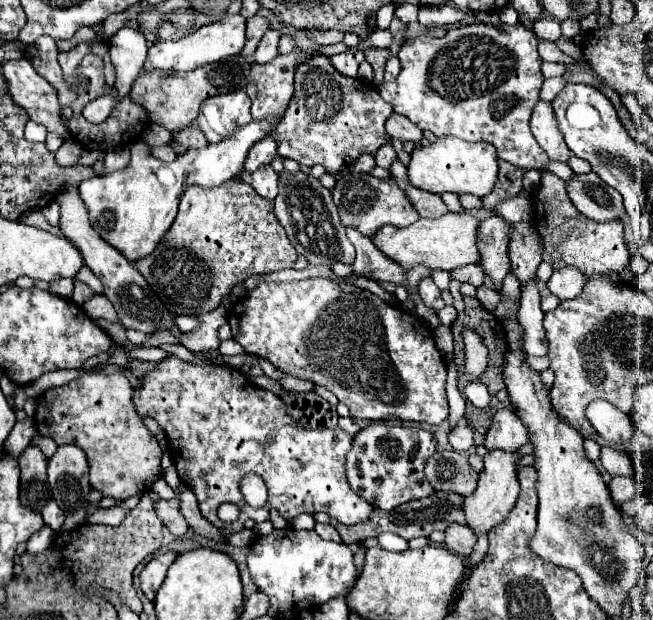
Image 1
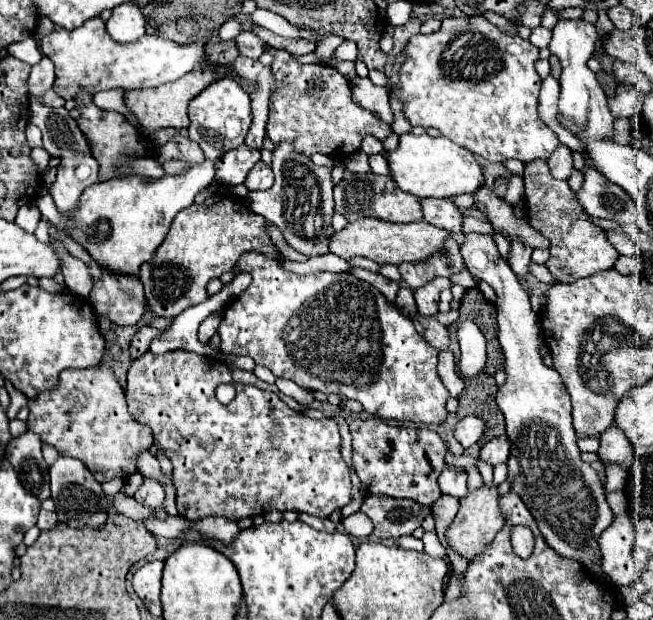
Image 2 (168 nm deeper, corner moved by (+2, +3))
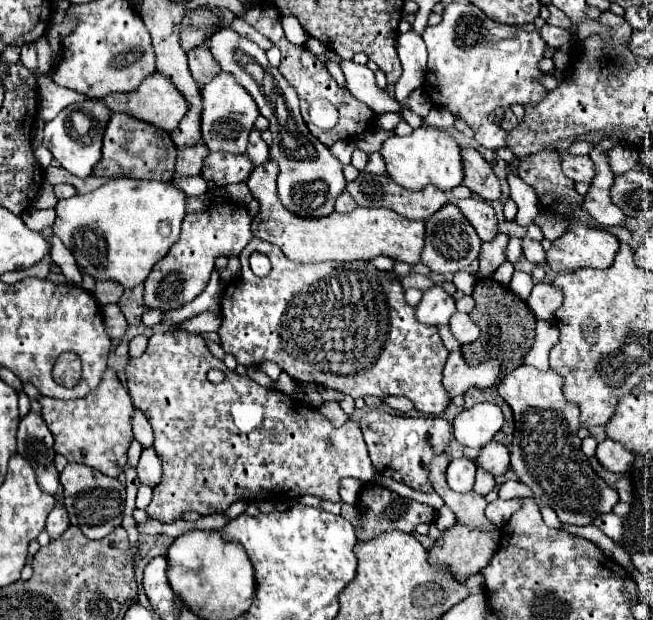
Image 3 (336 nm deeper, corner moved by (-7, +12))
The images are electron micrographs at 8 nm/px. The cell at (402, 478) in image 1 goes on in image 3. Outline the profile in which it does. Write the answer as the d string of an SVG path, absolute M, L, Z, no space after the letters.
M371 410L361 416L359 426L363 430L371 462L375 464L375 470L379 474L395 478L397 482L403 482L417 492L433 492L429 482L431 460L437 454L443 454L451 444L451 424L445 418L441 416L407 418L383 410Z

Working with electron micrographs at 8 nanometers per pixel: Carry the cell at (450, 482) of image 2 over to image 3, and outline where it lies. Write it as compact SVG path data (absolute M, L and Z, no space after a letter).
M467 458L451 460L447 468L447 484L455 492L469 492L475 484L475 462Z

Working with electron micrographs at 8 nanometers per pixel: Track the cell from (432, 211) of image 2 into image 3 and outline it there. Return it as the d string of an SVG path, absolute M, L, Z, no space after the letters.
M449 198L449 204L455 204L463 212L463 216L471 222L471 226L475 228L475 232L479 234L479 238L483 242L495 238L495 234L497 234L497 218L495 218L493 208L485 200Z

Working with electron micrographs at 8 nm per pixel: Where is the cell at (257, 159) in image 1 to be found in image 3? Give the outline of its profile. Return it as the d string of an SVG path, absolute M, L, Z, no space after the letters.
M211 152L203 164L201 176L215 182L217 186L225 186L247 180L253 168L255 164L251 164L251 158L247 154L231 156L231 152Z

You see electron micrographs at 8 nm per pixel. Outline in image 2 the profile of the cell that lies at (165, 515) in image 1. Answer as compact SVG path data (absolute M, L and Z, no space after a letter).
M144 479L140 489L134 493L134 499L146 507L162 507L164 505L164 487L156 479Z

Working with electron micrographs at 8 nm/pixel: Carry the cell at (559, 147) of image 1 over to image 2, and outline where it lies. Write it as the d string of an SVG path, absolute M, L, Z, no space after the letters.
M568 147L554 149L554 153L548 159L548 167L550 167L552 177L566 181L574 171L574 167L572 167L572 151Z

